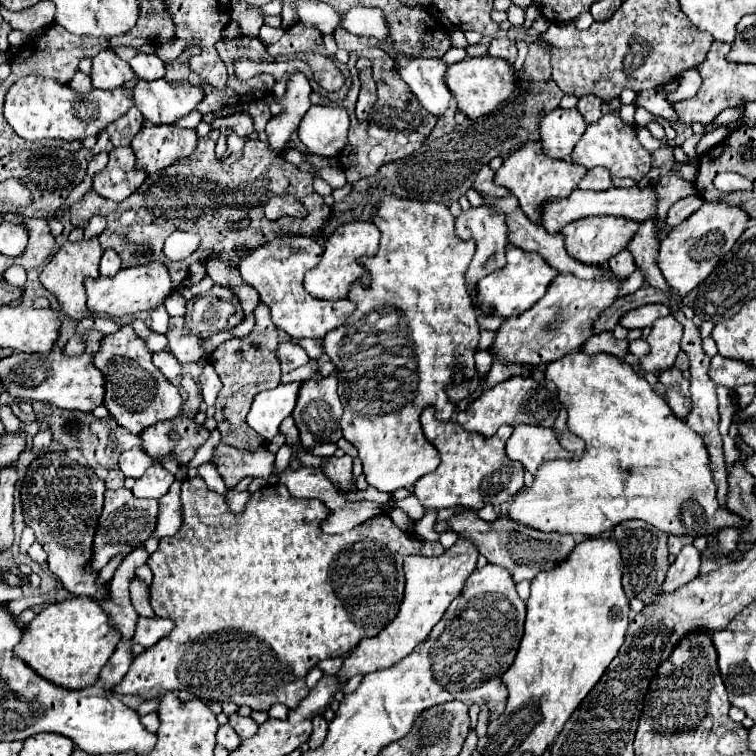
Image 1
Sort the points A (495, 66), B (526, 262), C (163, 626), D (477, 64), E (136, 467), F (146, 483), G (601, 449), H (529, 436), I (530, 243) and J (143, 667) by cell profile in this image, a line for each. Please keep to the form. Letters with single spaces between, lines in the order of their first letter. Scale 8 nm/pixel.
A D
B
C
E
F
G
H
I
J

